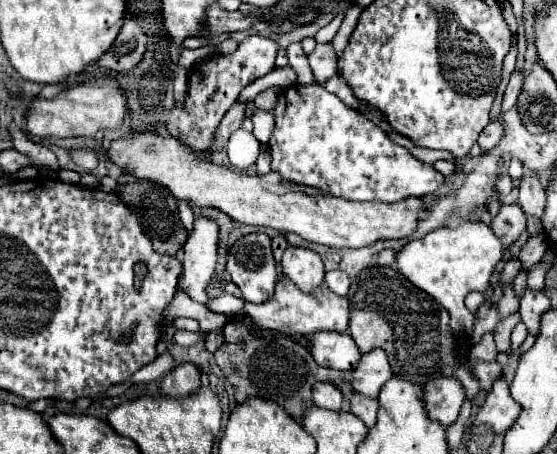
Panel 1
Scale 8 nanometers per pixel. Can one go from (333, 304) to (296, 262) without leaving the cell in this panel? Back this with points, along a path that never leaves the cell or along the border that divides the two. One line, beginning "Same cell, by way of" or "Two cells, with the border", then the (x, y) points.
Two cells, with the border (281, 273), (293, 281), (306, 294), (312, 293), (324, 284)

